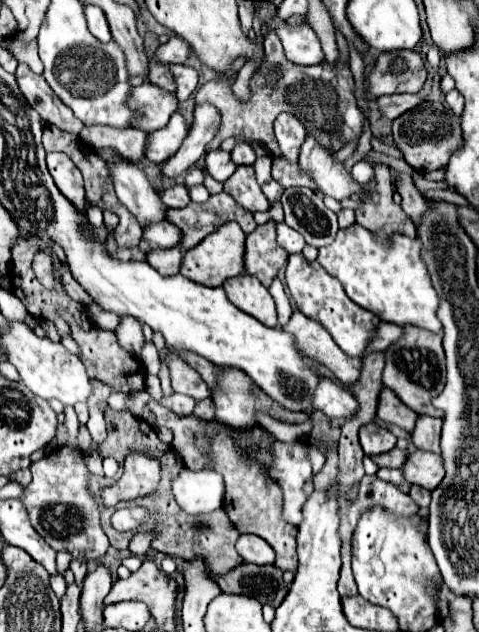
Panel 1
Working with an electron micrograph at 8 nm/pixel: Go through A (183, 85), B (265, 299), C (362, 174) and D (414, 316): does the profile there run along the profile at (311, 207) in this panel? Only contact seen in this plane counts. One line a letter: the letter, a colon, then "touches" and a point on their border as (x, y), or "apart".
A: apart
B: apart
C: apart
D: touches (331, 242)

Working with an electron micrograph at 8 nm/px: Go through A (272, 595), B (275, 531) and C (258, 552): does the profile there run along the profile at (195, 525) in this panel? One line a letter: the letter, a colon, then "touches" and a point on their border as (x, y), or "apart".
A: touches (228, 571)
B: touches (230, 520)
C: touches (236, 549)

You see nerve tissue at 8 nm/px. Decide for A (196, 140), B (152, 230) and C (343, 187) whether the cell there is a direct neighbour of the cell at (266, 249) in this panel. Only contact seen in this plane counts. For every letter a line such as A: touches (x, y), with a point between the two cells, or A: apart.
A: apart
B: apart
C: apart

